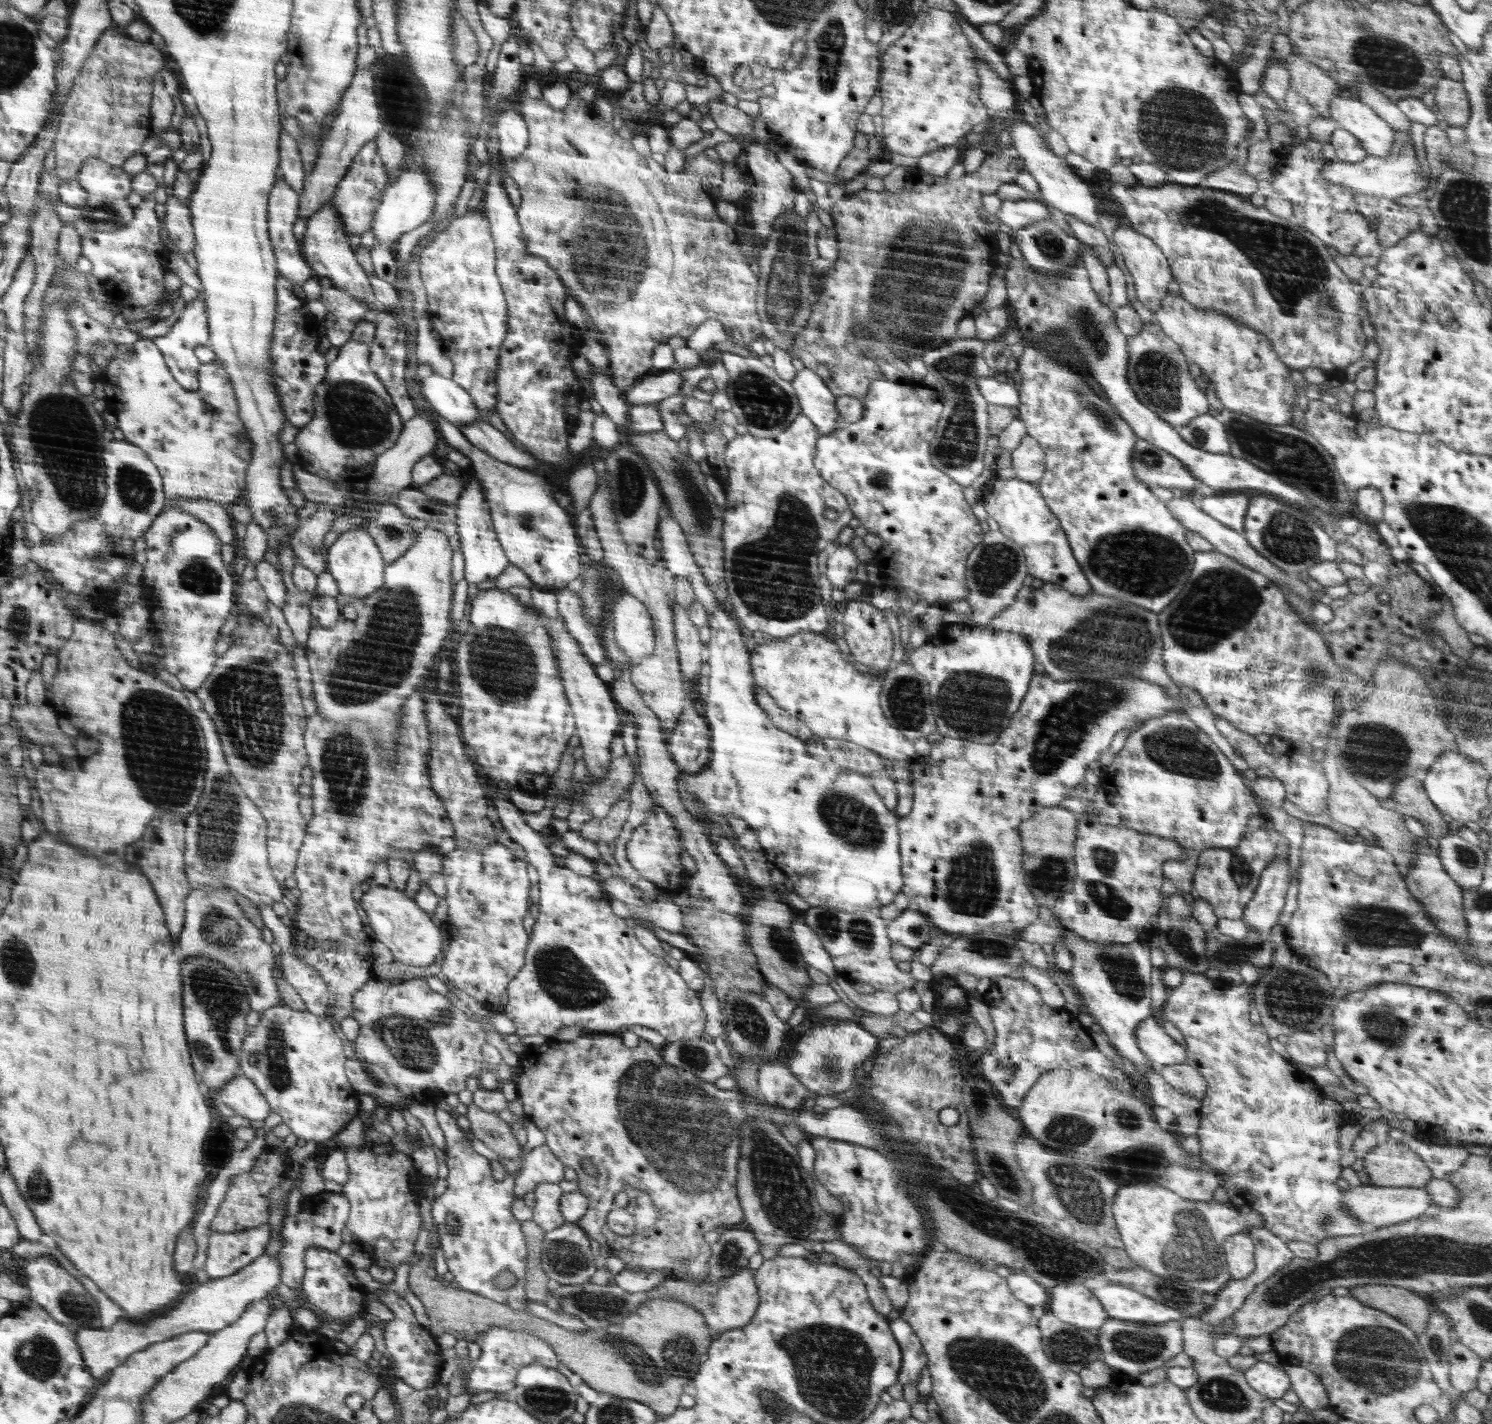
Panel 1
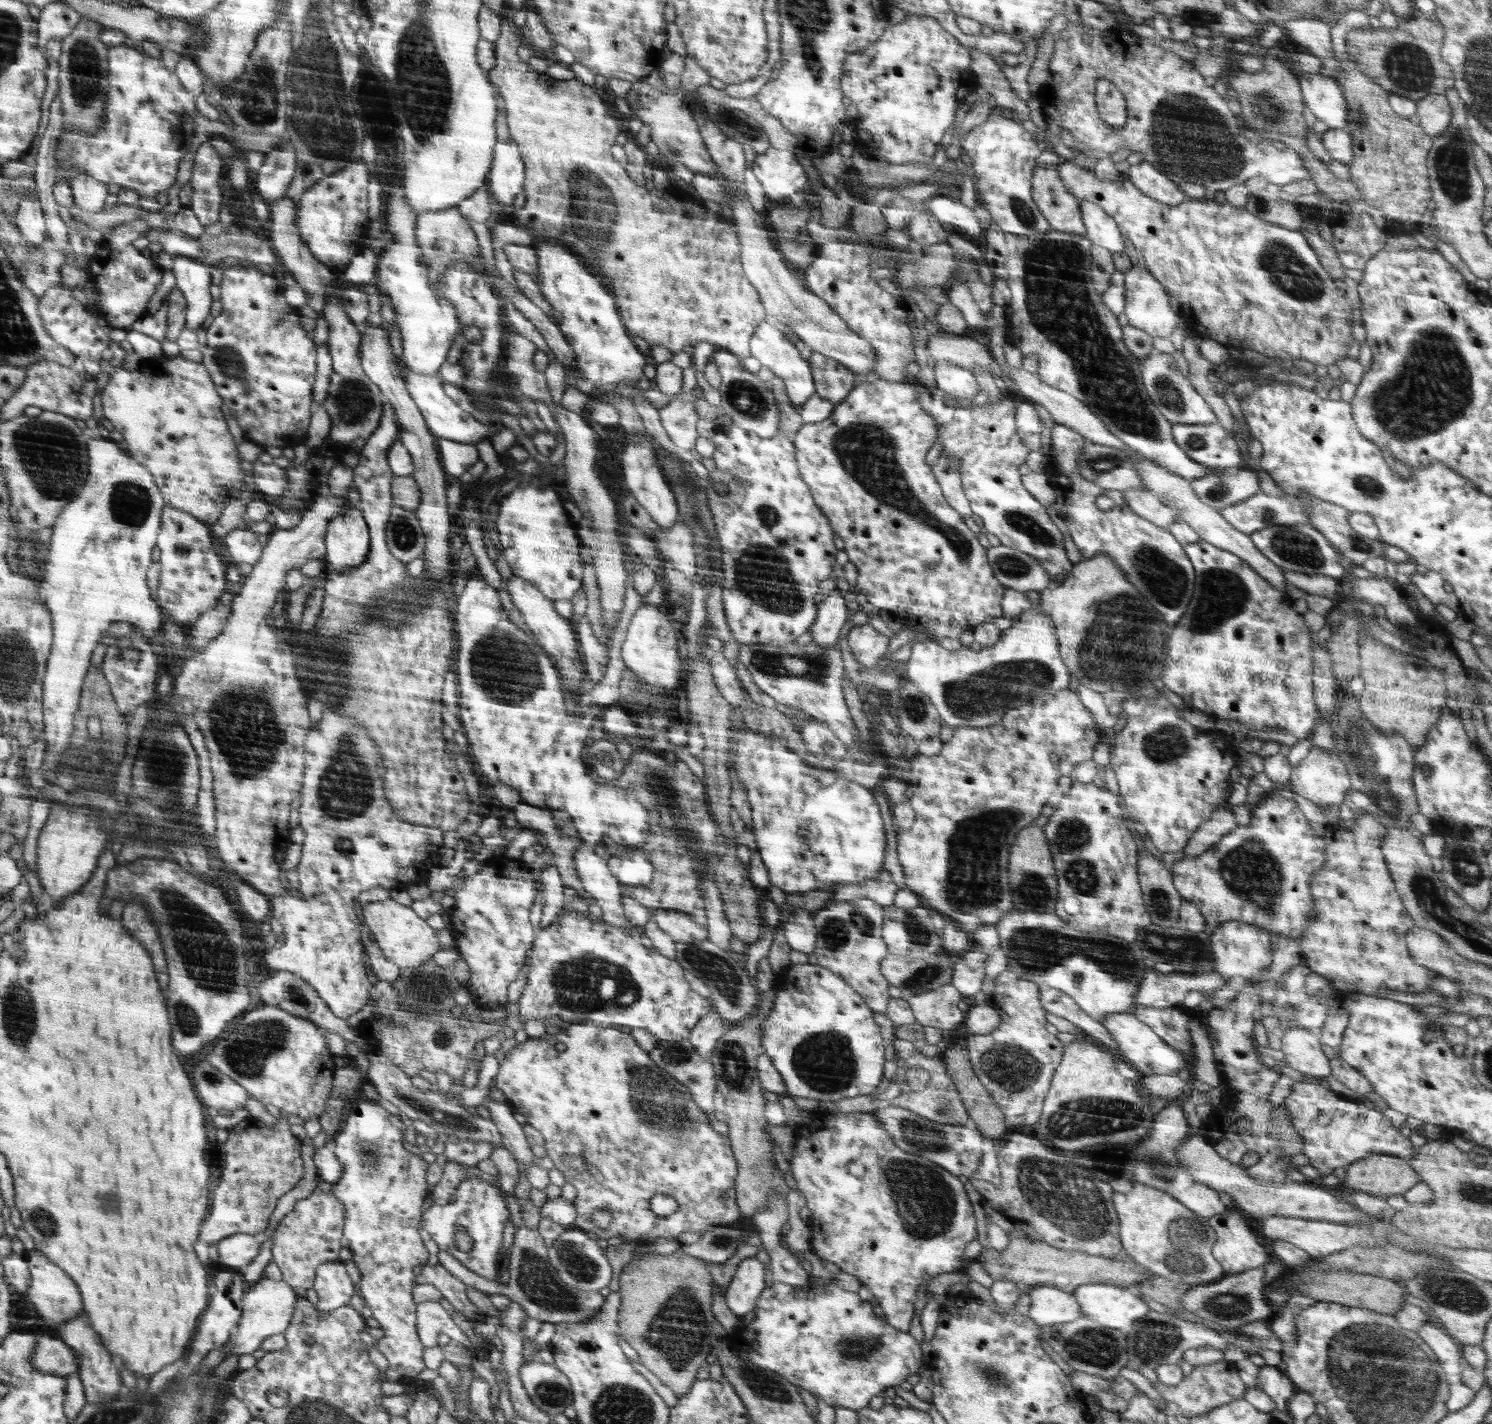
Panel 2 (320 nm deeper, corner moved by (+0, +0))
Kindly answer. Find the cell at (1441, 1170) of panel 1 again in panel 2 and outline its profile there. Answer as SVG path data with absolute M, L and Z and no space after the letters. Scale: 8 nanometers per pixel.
M1301 1079L1296 1081L1283 1106L1294 1131L1300 1135L1303 1144L1301 1153L1310 1159L1310 1164L1322 1176L1375 1154L1409 1160L1415 1153L1413 1140L1402 1136L1380 1109L1370 1109L1318 1083L1304 1083Z

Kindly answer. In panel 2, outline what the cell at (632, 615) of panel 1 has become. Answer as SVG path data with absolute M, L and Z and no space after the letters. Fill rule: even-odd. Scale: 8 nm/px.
M646 604L636 610L630 624L626 639L622 644L622 660L627 668L649 685L662 687L674 692L680 680L680 658L676 652L676 632L670 630L668 615L662 614L656 605ZM658 632L664 632L664 638Z

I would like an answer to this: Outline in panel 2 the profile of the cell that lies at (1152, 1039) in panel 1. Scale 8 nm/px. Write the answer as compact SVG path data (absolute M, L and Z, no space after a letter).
M1132 1012L1112 1013L1101 1020L1101 1025L1117 1042L1121 1058L1138 1070L1141 1076L1175 1074L1185 1068L1183 1053L1168 1046L1147 1024L1140 1022Z

